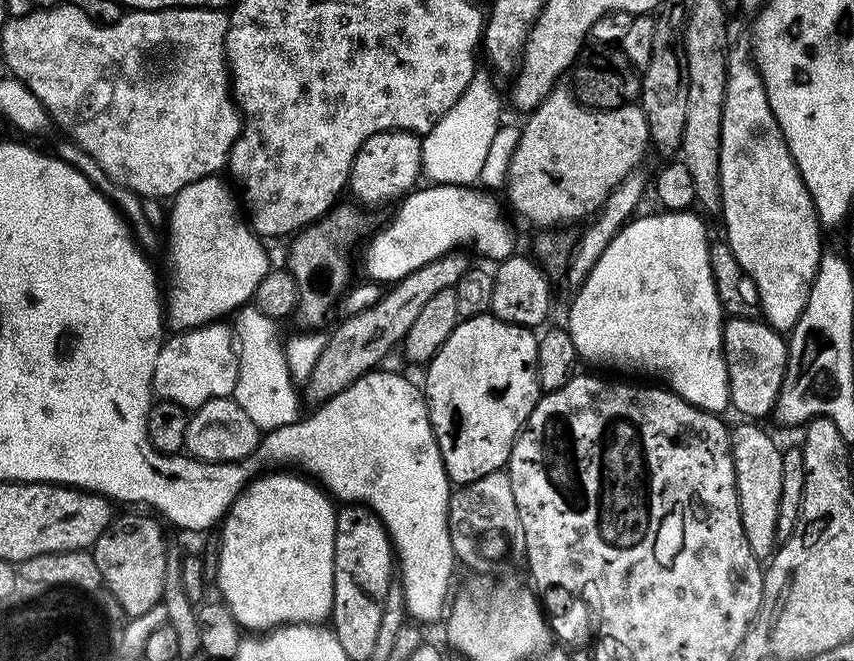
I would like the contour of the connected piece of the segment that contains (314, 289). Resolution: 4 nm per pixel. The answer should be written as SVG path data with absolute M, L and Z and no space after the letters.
M341 203L339 206L333 207L328 215L324 216L314 224L308 225L306 228L300 229L291 237L292 245L288 248L288 261L286 267L288 272L294 274L294 278L298 282L298 306L296 307L294 316L295 319L300 319L305 329L316 330L321 327L323 320L333 315L337 302L340 301L340 295L350 287L353 283L352 277L352 260L348 255L351 254L351 244L363 234L367 233L368 220L359 212L359 207L351 208L350 205Z

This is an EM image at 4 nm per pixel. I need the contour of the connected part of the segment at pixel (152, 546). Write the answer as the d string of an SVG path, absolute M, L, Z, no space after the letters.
M117 515L90 549L94 562L98 562L98 574L102 574L103 587L108 588L108 596L122 608L128 618L146 614L150 606L161 603L164 594L170 549L160 529L161 521L155 515L147 515Z

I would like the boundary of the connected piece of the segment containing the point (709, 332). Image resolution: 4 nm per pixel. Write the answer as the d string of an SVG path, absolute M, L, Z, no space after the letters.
M656 210L653 216L640 216L637 215L635 218L628 221L620 232L612 241L610 246L606 246L606 250L602 250L602 258L598 258L598 262L594 266L594 270L590 270L590 274L585 278L584 283L579 285L576 297L572 300L572 305L568 308L568 321L566 321L566 327L570 338L574 338L574 346L576 347L576 355L581 361L589 360L592 364L601 364L604 368L617 368L620 372L641 372L644 376L657 376L657 381L663 382L671 391L675 392L676 395L681 396L686 402L690 402L696 408L701 408L707 412L714 412L717 414L723 413L723 408L726 409L730 404L730 386L728 385L728 367L726 366L726 358L724 357L724 322L726 319L726 313L720 303L720 295L716 293L716 283L712 277L712 249L710 247L710 239L708 240L708 232L704 229L704 224L695 216L695 211L685 210L683 212L669 212L667 210Z

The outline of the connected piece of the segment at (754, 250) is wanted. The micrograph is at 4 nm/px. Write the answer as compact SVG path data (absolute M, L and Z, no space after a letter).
M744 40L731 45L728 50L726 74L726 102L722 106L722 138L720 139L720 181L722 182L722 221L726 243L734 250L734 258L758 286L760 311L763 319L781 334L791 333L792 327L806 310L810 286L820 265L822 225L816 216L816 207L802 182L802 174L788 149L786 138L770 110L768 95L756 67L753 49Z

